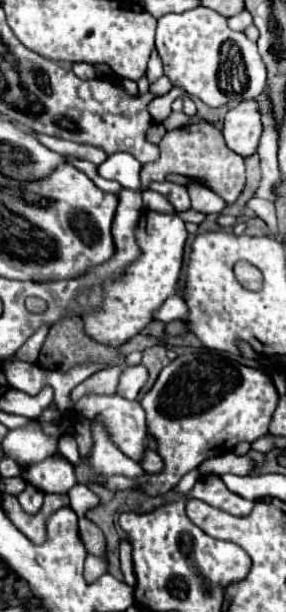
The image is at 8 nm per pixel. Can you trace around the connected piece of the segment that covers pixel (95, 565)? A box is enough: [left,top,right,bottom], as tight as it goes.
[84,554,106,583]

